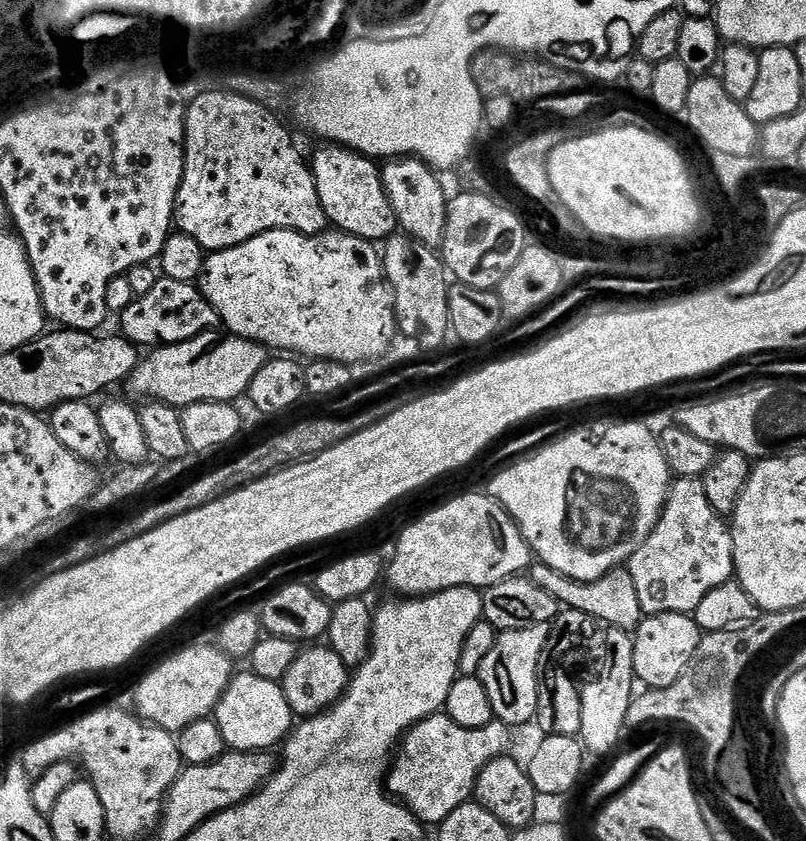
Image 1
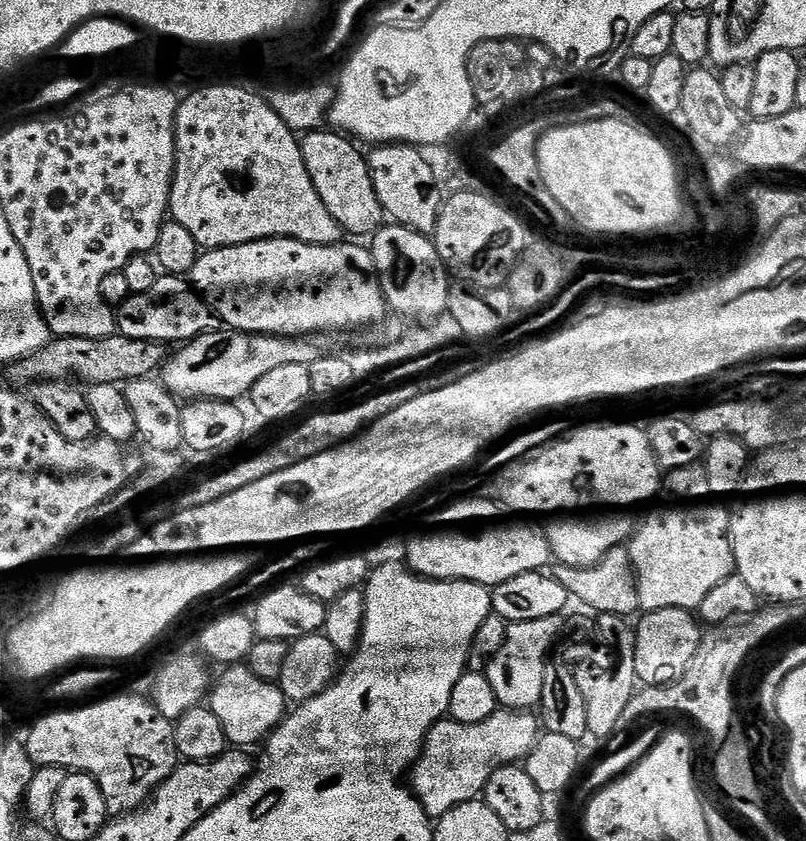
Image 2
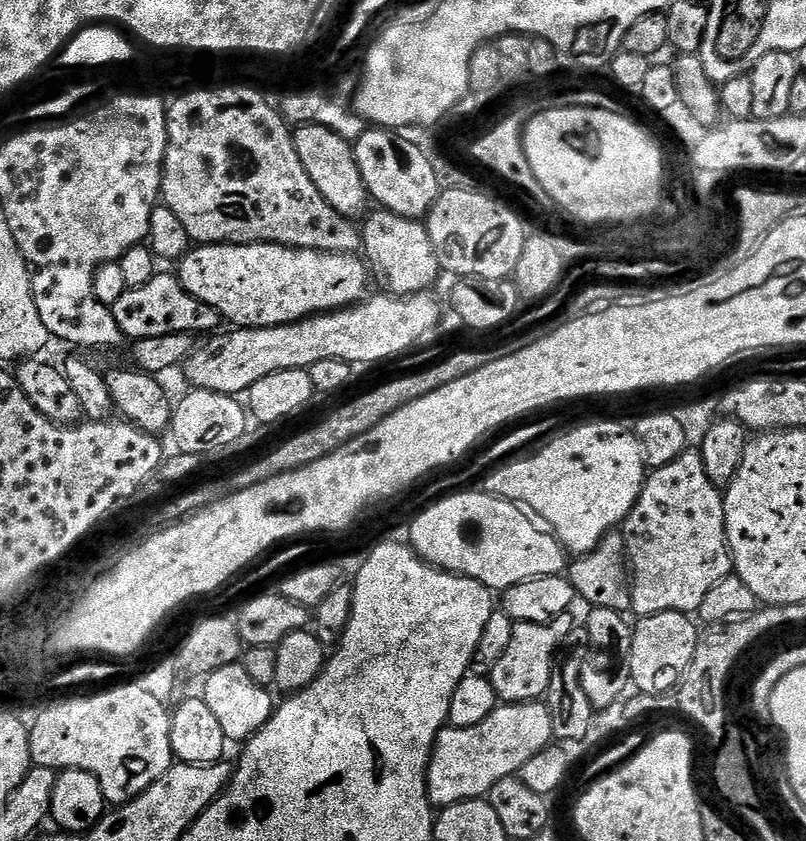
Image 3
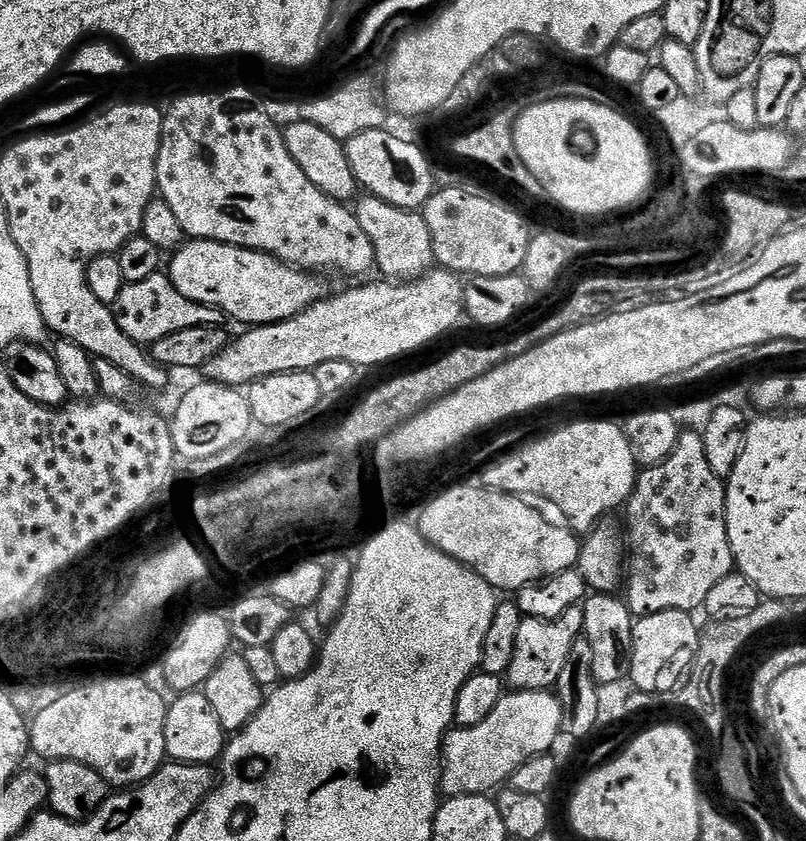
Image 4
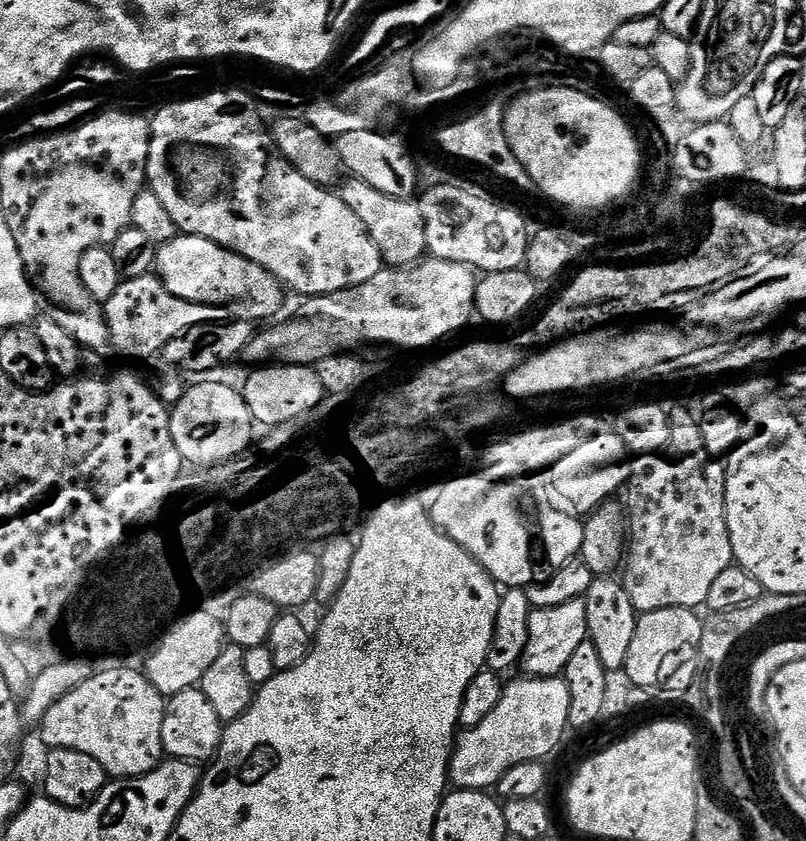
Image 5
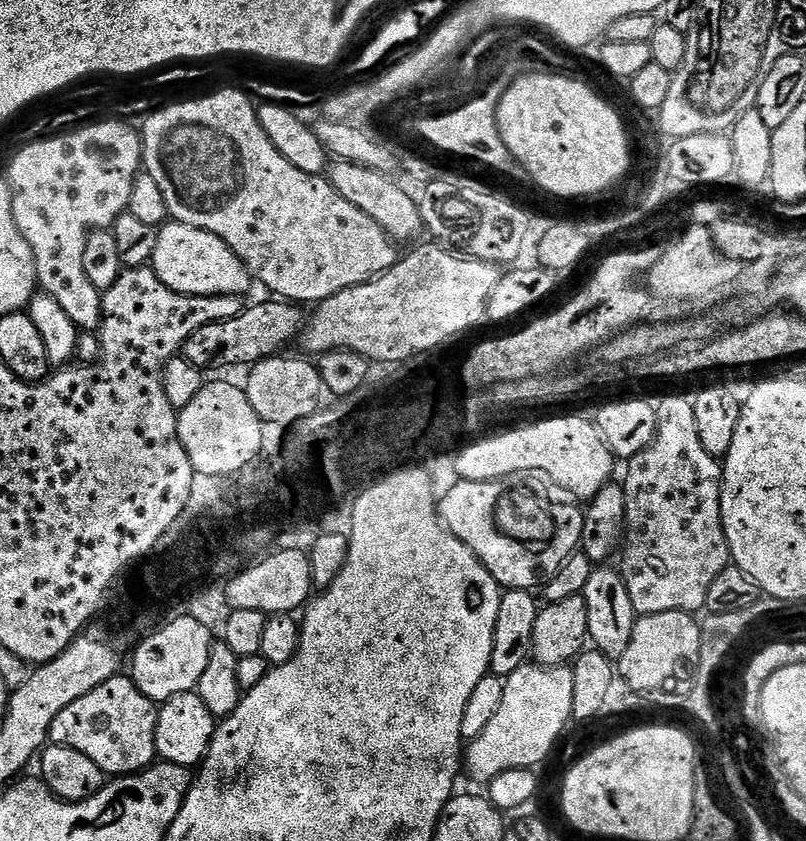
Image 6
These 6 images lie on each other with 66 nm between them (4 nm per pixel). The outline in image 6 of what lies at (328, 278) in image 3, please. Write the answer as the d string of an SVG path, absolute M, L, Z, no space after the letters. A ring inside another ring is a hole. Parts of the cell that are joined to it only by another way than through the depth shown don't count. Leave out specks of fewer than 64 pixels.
M169 222L157 231L150 266L160 281L178 294L243 297L244 291L254 284L248 267L236 257L230 246L226 246L226 242L222 242L222 238L189 224Z

